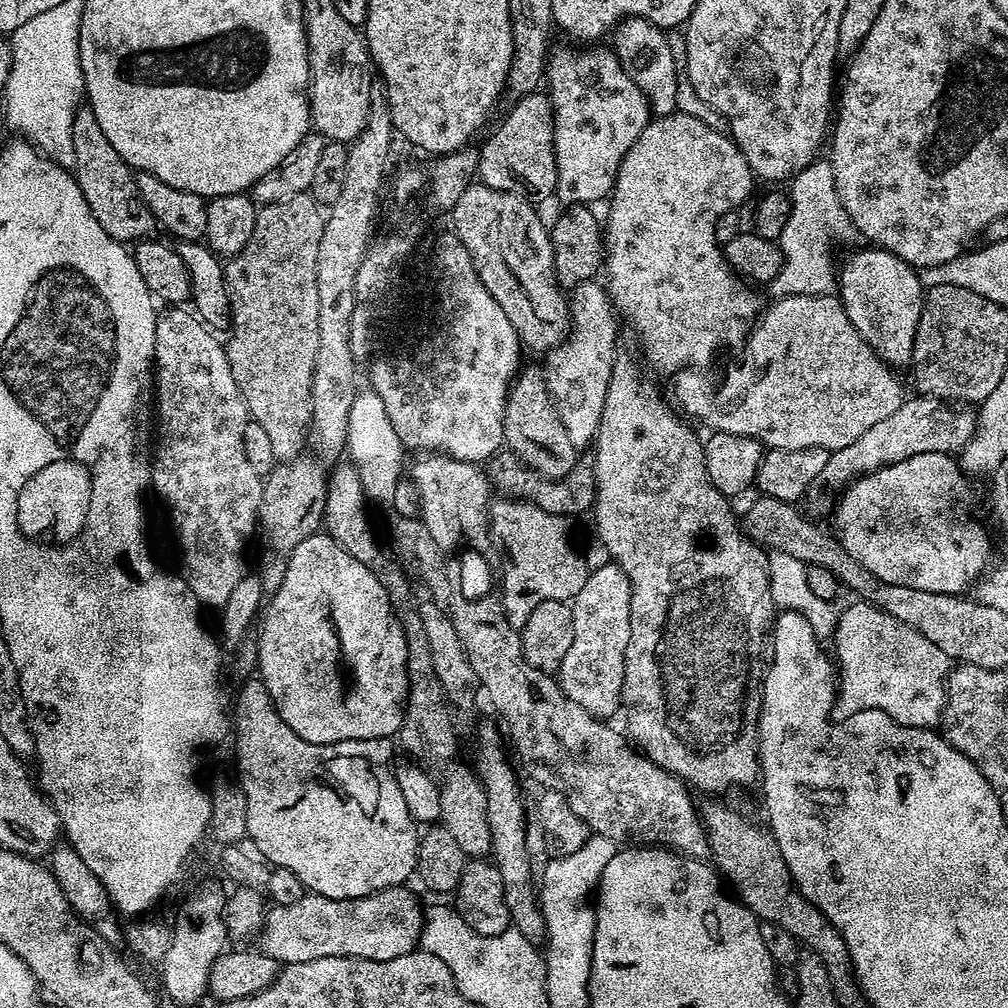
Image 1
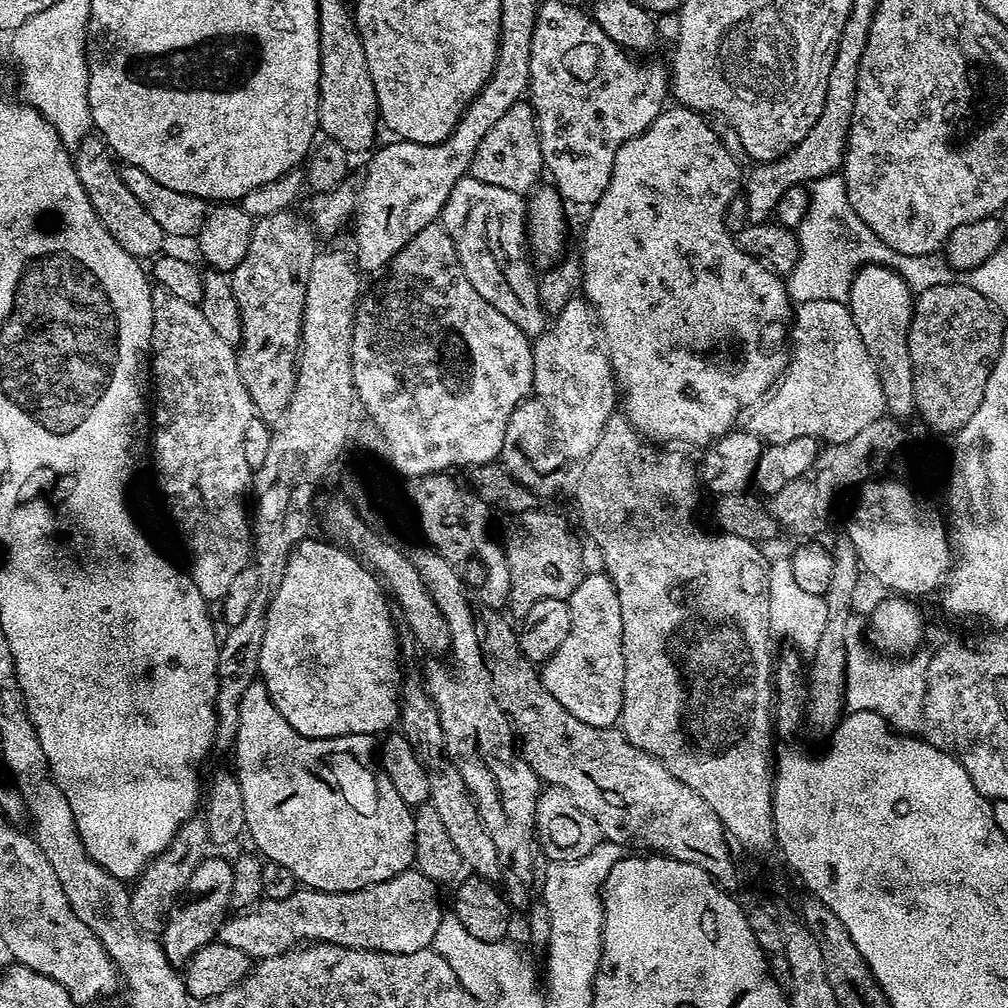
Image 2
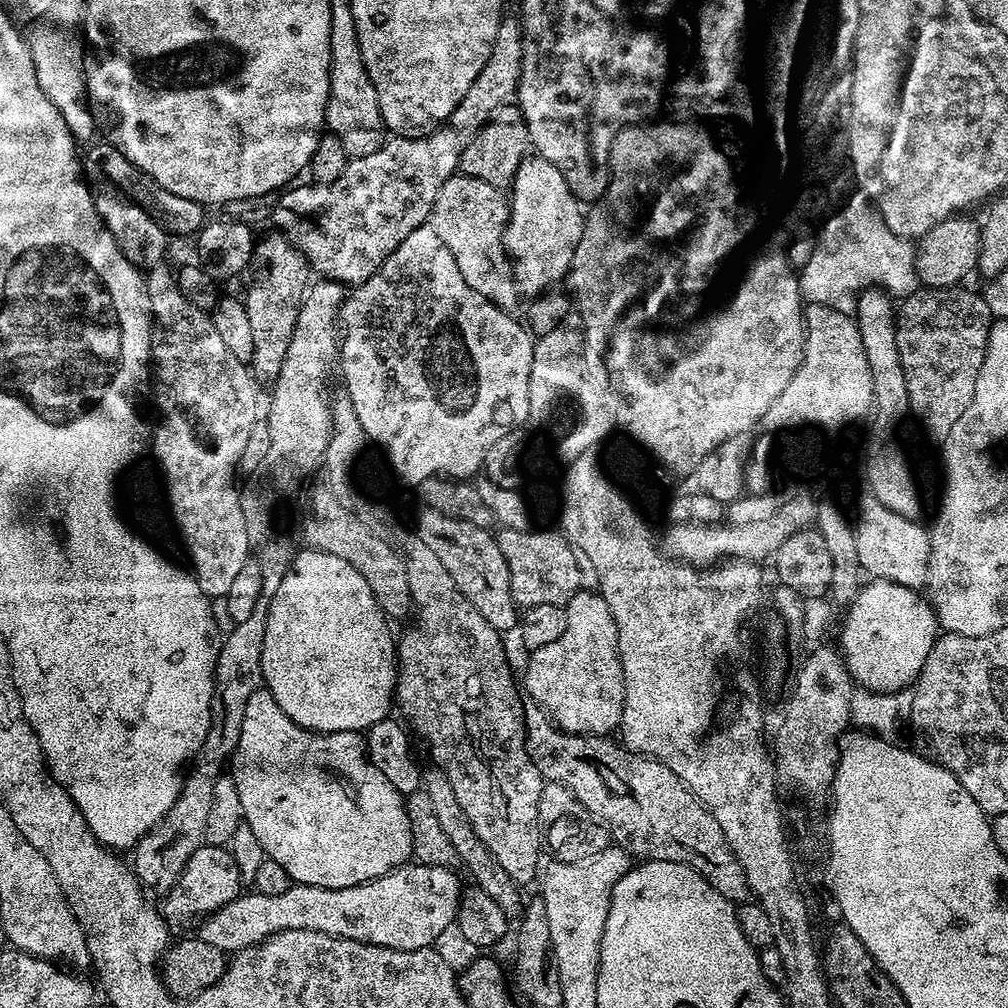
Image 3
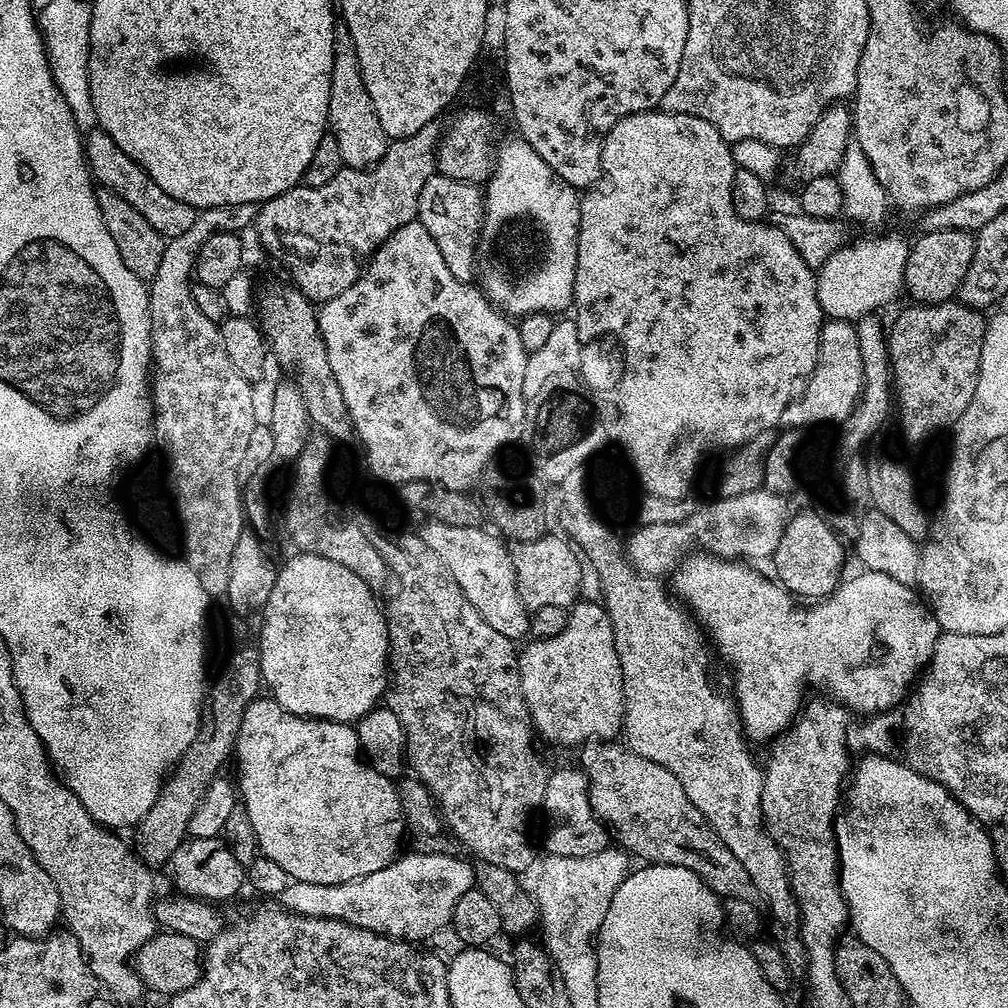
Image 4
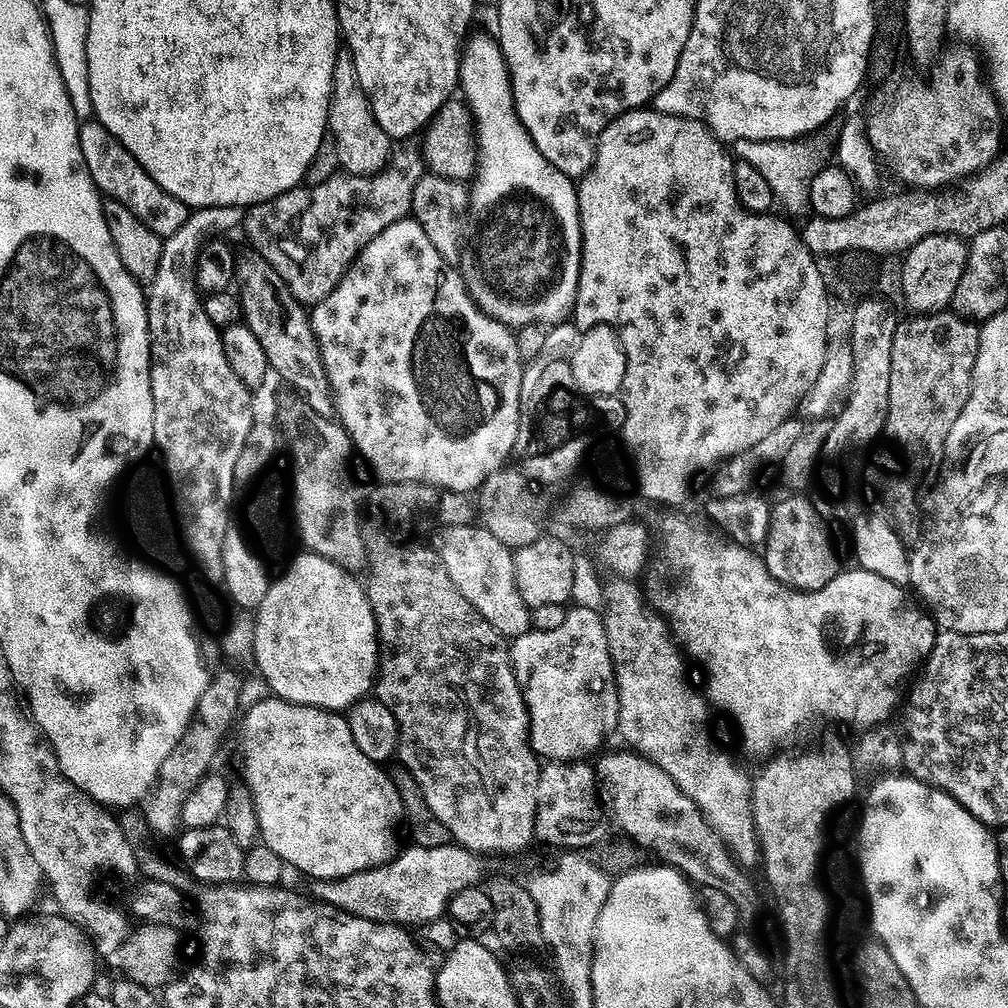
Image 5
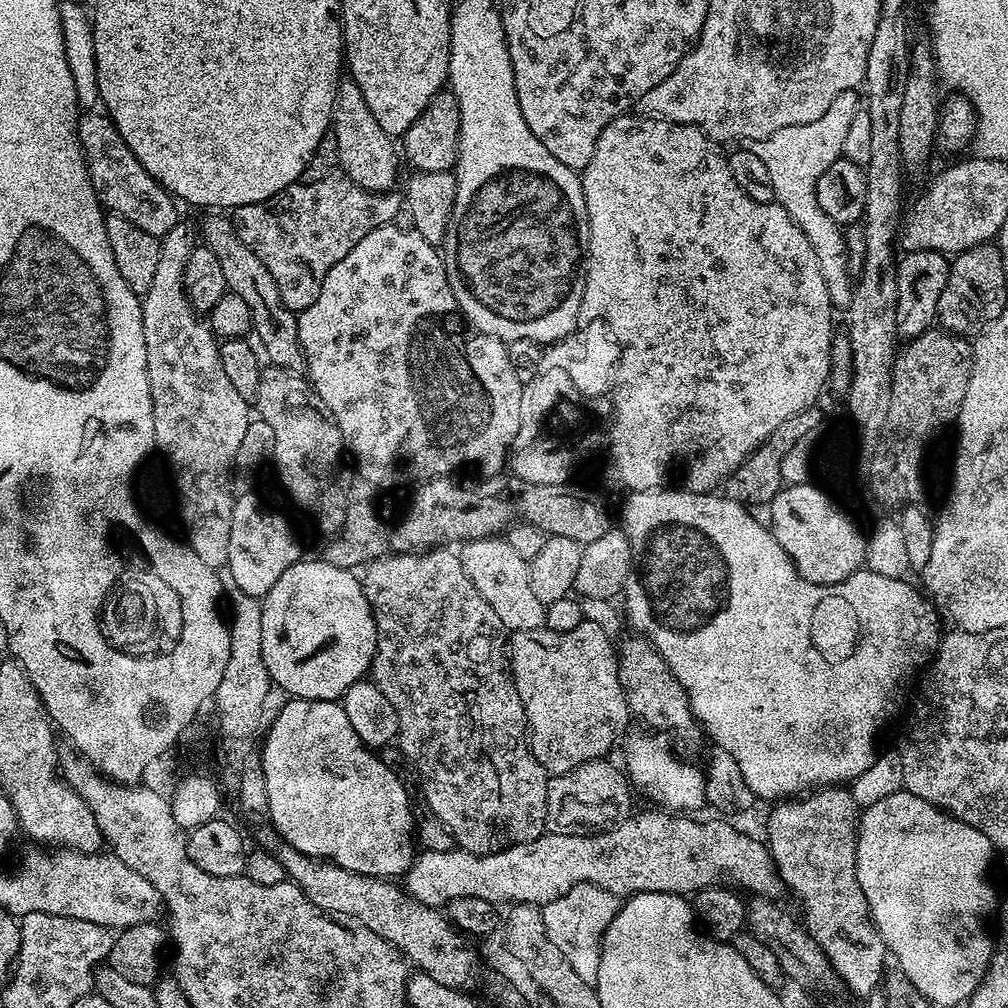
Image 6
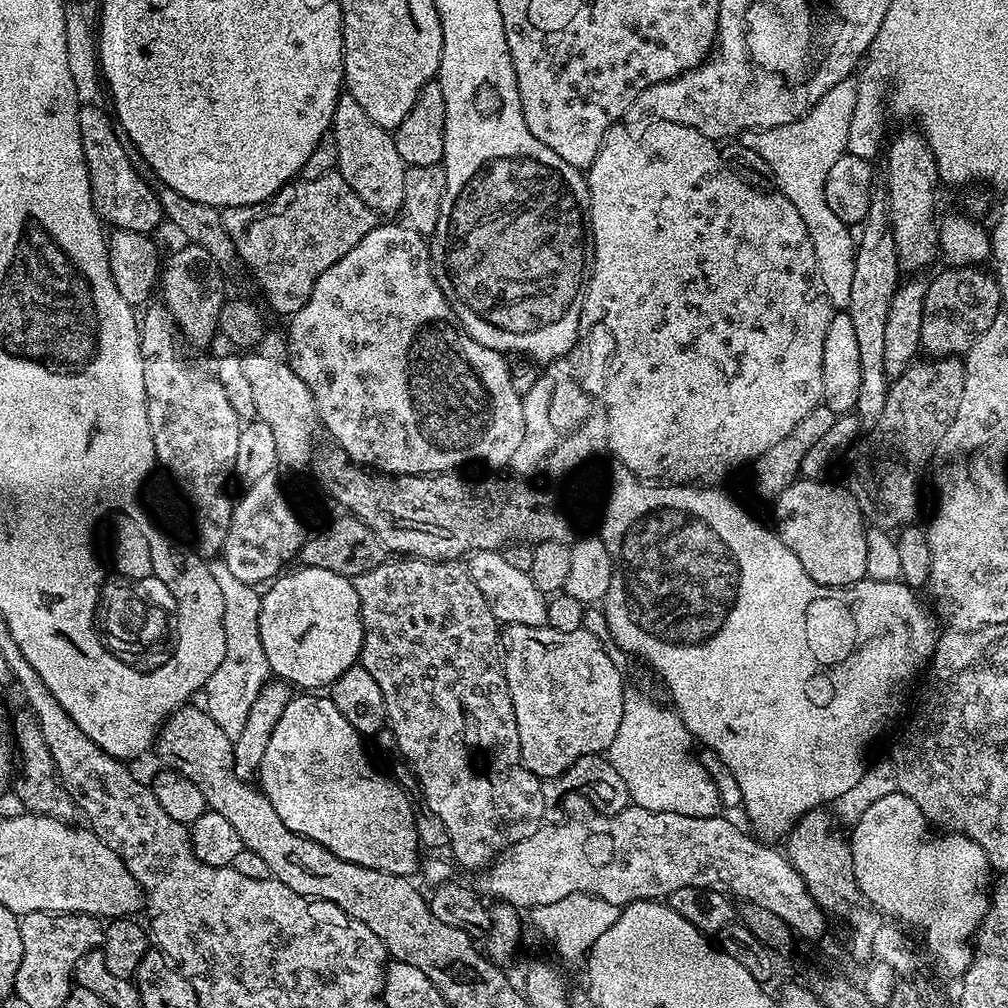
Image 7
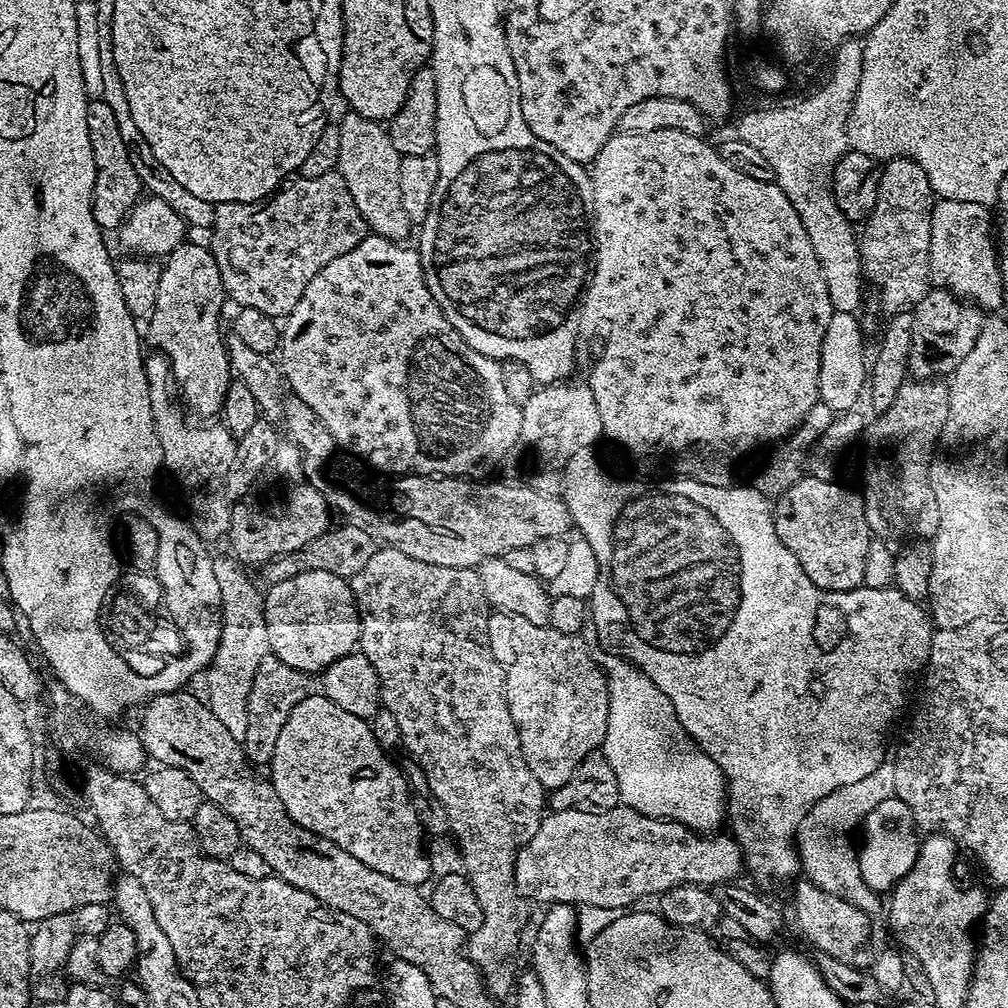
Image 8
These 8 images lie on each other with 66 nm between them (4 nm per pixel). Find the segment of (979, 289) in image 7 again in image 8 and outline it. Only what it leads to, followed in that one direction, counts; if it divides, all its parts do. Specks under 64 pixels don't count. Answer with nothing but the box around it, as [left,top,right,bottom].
[908,287,986,382]

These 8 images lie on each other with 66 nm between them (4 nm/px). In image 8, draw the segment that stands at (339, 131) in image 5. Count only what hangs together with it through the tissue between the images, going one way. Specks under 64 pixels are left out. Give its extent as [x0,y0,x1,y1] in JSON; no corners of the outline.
[338,111,414,242]

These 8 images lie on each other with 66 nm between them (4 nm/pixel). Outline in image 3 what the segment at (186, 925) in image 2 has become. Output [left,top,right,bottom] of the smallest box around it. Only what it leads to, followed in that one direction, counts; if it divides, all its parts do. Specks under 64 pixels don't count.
[162,843,242,930]

